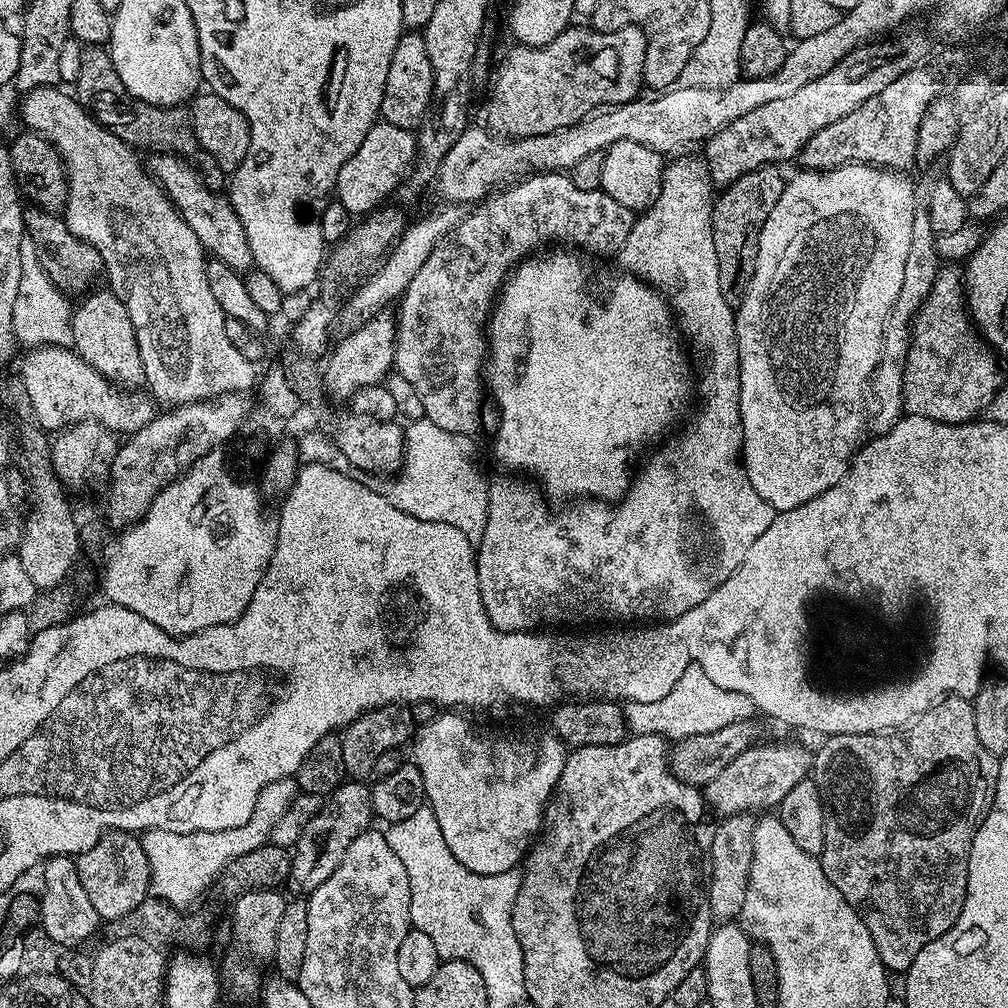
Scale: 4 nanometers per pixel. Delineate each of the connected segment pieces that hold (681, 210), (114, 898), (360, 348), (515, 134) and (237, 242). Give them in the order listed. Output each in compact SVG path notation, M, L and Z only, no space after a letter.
M699 155L684 156L667 165L662 178L662 190L652 205L644 209L636 216L634 226L630 234L626 236L626 242L620 247L618 253L619 267L625 273L635 274L646 284L664 293L667 301L672 306L674 319L682 333L683 339L689 345L693 344L702 355L708 356L704 364L704 377L700 380L700 409L696 417L688 424L688 429L681 434L680 440L669 439L668 448L660 446L655 449L643 461L644 469L635 473L630 487L624 499L609 506L607 503L591 498L581 499L573 508L564 508L551 516L548 513L549 501L542 495L539 487L533 486L527 479L512 478L516 480L492 480L488 485L488 517L486 518L486 530L482 534L482 542L476 548L476 569L478 570L478 590L482 594L482 606L490 618L490 622L498 630L503 632L531 632L543 629L544 624L592 624L595 620L628 620L624 622L667 622L677 620L686 610L694 610L718 586L730 578L738 570L738 566L746 558L750 546L764 533L778 513L776 509L758 498L758 490L750 486L750 478L746 474L742 463L742 445L744 431L740 425L740 359L738 358L738 346L736 345L736 313L733 305L722 298L722 286L718 282L718 254L714 254L714 234L712 233L712 205L714 203L714 185L708 166Z
M103 832L90 850L75 857L78 879L101 921L111 922L137 911L150 896L150 862L141 837L131 832Z
M380 311L362 326L347 331L344 336L337 345L333 345L329 353L330 360L328 362L327 359L323 371L323 385L328 394L348 400L358 389L383 383L391 373L396 355L395 317L389 311Z
M633 24L617 32L597 32L591 26L569 26L554 42L537 48L512 46L504 56L500 69L495 69L492 97L488 100L488 124L501 138L521 140L527 136L545 136L563 128L574 126L597 110L617 104L628 104L641 95L646 62L646 38Z
M157 152L147 157L146 167L165 194L172 199L173 206L182 214L186 226L190 226L190 230L198 234L198 242L202 242L204 249L241 274L247 273L253 267L250 242L246 242L246 230L242 230L242 222L231 199L224 192L209 188L199 172L182 156Z

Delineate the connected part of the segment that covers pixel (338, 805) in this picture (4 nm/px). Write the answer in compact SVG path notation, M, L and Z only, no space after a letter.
M345 782L332 793L330 799L321 807L319 814L310 818L310 826L302 830L302 838L298 838L292 852L292 874L290 885L293 893L310 894L338 870L338 862L342 862L346 850L350 850L350 842L358 838L358 834L369 831L368 824L374 820L372 810L372 789L364 782Z

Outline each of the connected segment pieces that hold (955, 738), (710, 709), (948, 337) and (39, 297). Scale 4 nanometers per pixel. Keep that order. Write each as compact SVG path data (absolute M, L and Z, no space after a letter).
M947 696L939 700L934 707L917 716L911 724L887 732L871 732L870 734L842 734L829 736L823 741L820 749L815 749L812 758L810 778L818 786L820 796L824 800L824 821L826 834L824 845L819 854L819 862L826 878L838 886L842 898L854 906L854 910L866 922L866 930L870 930L870 938L874 938L874 946L878 950L878 958L892 974L903 974L908 971L910 962L934 938L942 938L954 922L958 922L958 914L962 914L962 906L966 902L966 886L968 885L968 863L970 850L974 842L974 834L978 834L978 826L992 809L992 799L996 793L996 783L1000 773L1000 760L978 738L978 726L974 726L974 703L966 696Z
M689 663L688 669L682 678L678 678L678 682L674 682L674 690L670 690L666 698L652 698L643 704L631 705L626 720L635 733L654 732L657 736L675 742L694 734L710 734L710 730L722 730L722 726L730 726L730 722L751 720L757 712L756 704L746 698L746 694L714 686L714 682L706 678L706 670L702 670L702 666Z
M941 267L930 294L915 315L920 319L920 384L924 384L924 408L928 408L925 416L932 412L928 419L942 424L975 421L1002 383L997 353L986 347L974 327L966 303L966 280L961 269L959 272L956 268L959 267Z
M25 234L22 238L22 283L18 285L18 299L14 301L14 334L25 349L72 348L72 314L74 308L69 297L50 282L38 254L34 254L34 242Z

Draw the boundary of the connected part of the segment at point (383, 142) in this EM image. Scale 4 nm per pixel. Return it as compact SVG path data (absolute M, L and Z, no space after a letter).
M378 122L370 134L362 138L362 146L358 146L358 150L354 150L354 154L350 154L346 164L338 170L335 199L340 200L353 217L363 217L377 209L387 196L391 197L395 193L417 159L416 132L413 129Z

